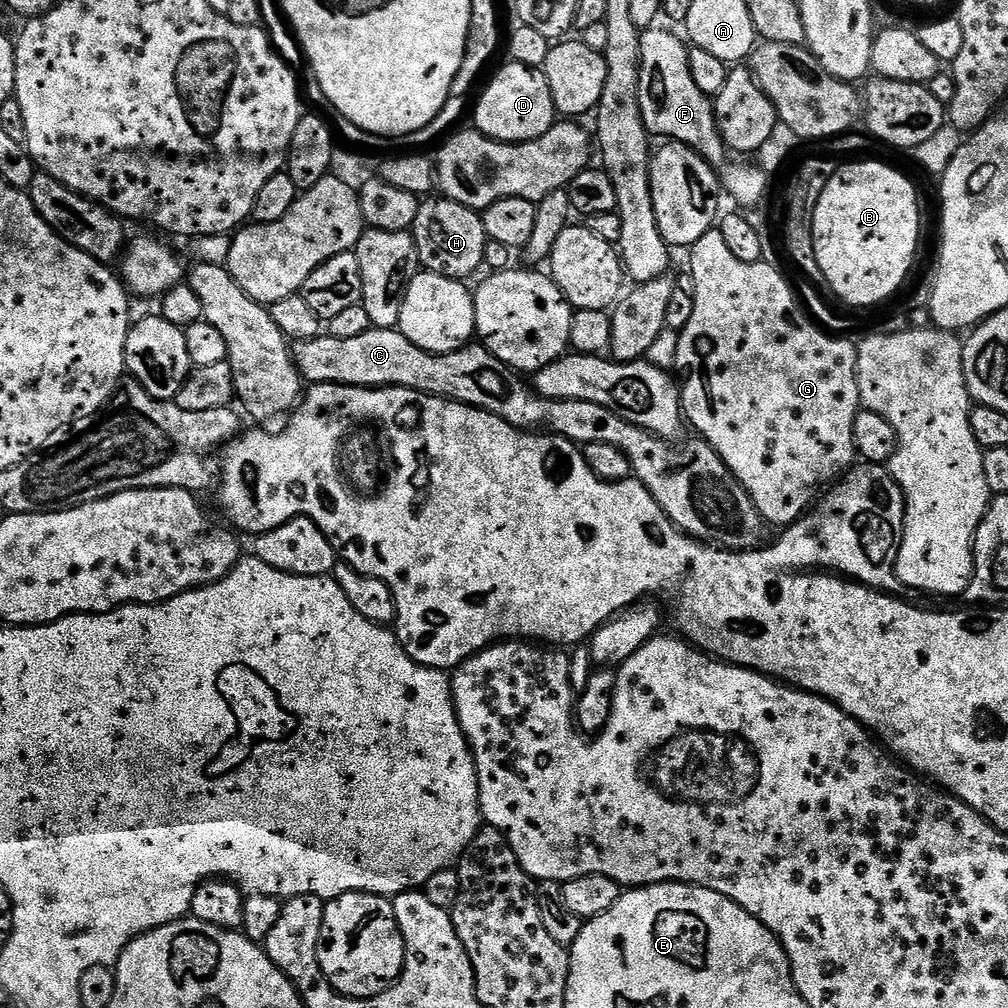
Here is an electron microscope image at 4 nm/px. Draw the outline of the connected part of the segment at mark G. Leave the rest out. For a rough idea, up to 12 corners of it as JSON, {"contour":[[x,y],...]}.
{"contour":[[719,227],[685,421],[769,525],[857,463],[857,345]]}

